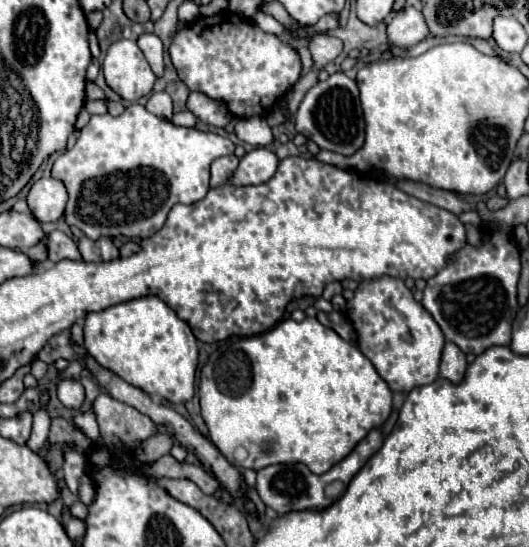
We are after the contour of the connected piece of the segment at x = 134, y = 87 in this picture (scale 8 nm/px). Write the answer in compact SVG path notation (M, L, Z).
M125 38L113 42L107 48L103 74L107 86L127 102L137 102L141 96L147 96L155 82L155 74L149 68L137 42Z

